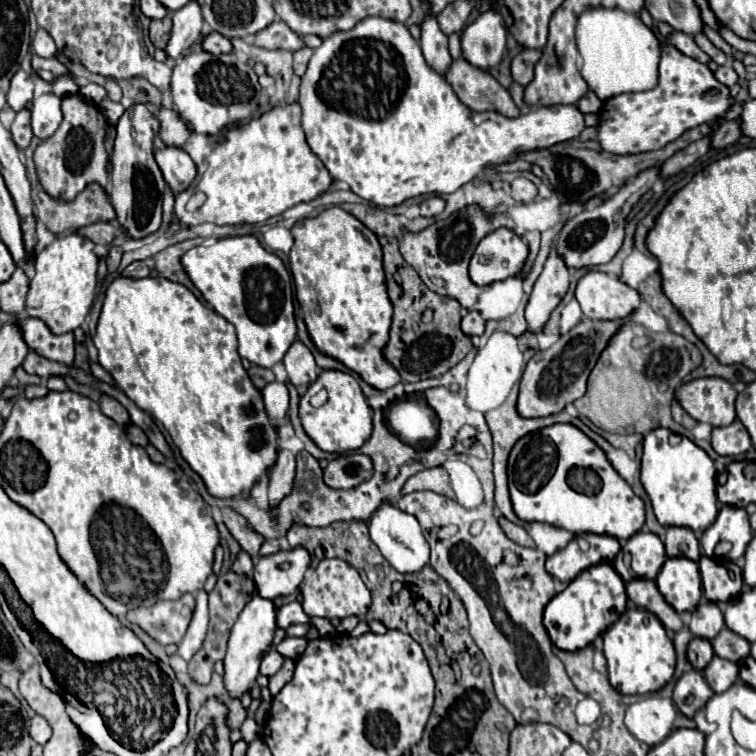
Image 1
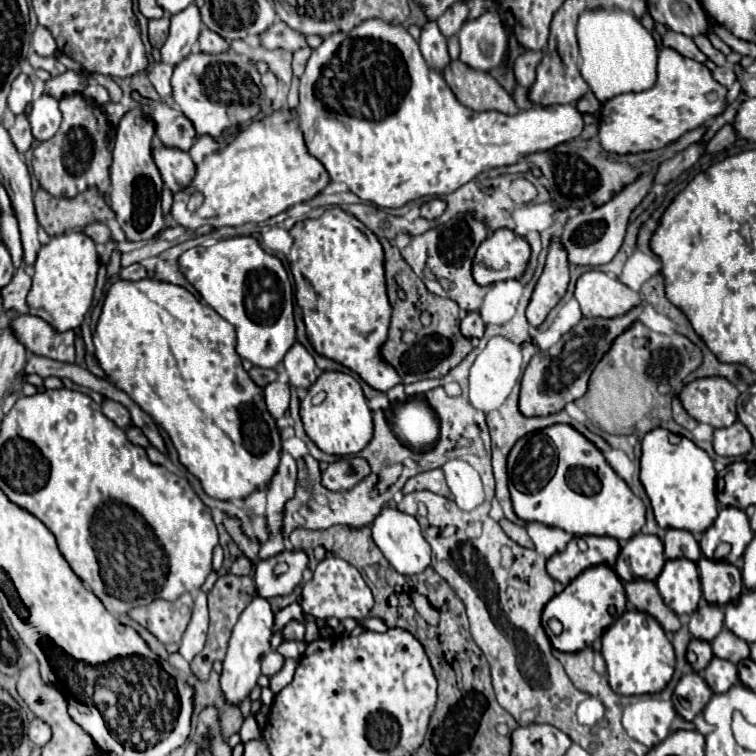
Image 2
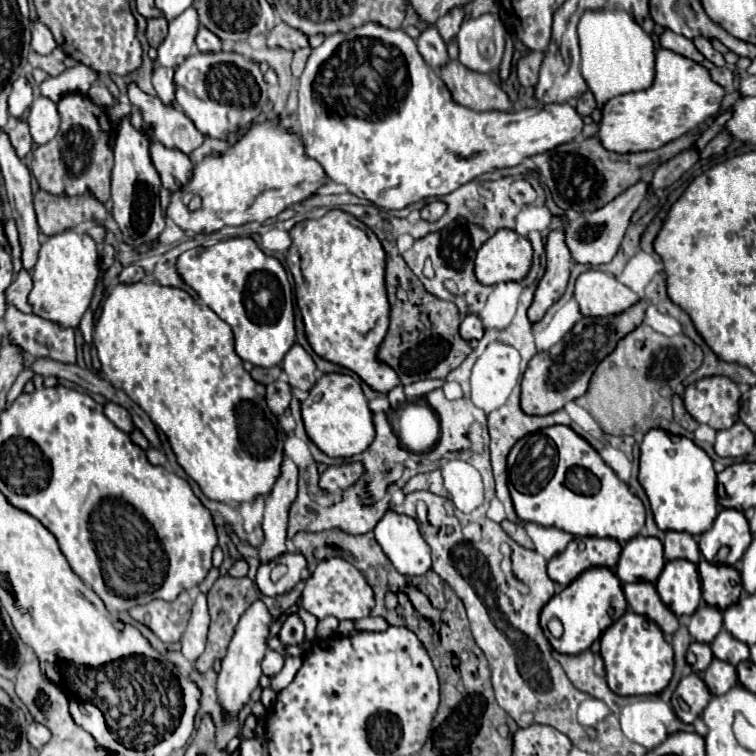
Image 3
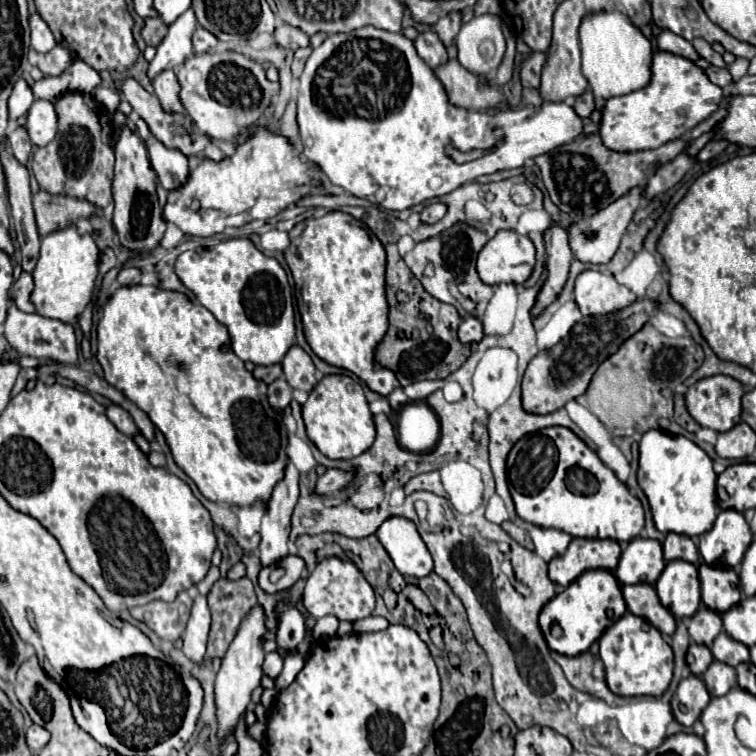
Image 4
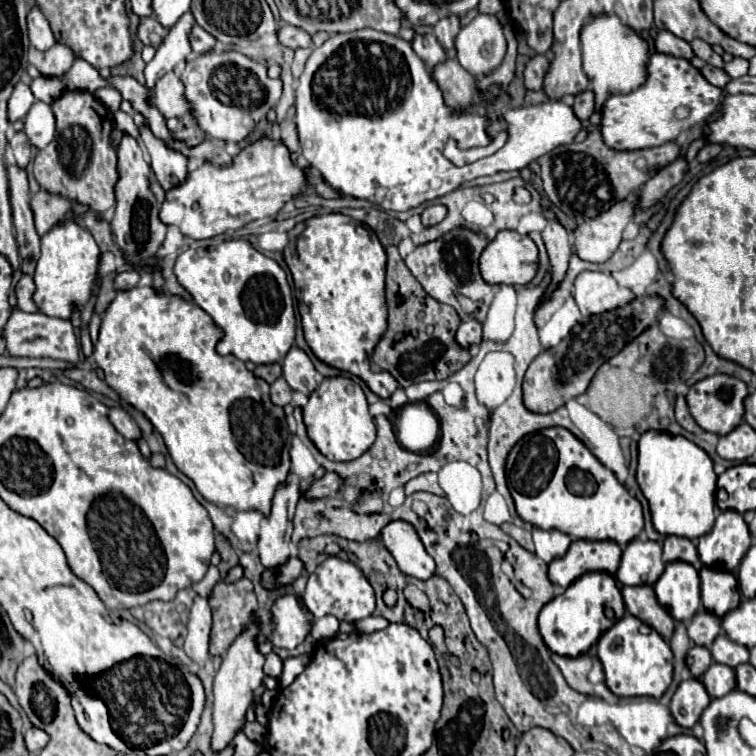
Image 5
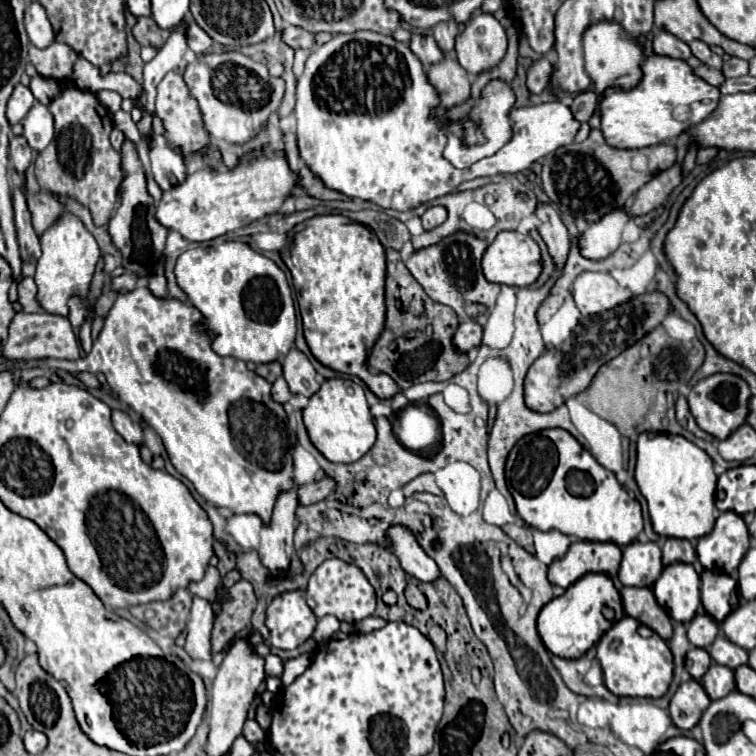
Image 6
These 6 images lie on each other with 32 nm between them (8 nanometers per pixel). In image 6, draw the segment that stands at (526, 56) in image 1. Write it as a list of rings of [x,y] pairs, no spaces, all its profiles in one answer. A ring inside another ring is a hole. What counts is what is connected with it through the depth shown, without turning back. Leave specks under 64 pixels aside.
[[[542,56],[540,60],[532,62],[526,74],[526,86],[530,92],[540,94],[548,88],[548,76],[552,74],[552,64]]]

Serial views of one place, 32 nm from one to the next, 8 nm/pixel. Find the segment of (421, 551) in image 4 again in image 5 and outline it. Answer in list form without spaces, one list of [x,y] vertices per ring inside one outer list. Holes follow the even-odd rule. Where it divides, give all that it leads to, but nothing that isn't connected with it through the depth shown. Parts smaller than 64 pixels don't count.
[[[404,520],[388,522],[380,532],[382,544],[394,556],[398,568],[414,578],[426,580],[436,572],[432,556],[426,552],[414,526]]]

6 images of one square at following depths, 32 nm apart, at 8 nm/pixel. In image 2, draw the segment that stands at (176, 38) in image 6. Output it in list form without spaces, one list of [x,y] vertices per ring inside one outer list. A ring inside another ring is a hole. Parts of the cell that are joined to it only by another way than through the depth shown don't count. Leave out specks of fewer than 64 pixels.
[[[190,4],[178,14],[174,14],[172,24],[170,24],[170,36],[164,48],[160,48],[162,62],[176,64],[186,54],[190,54],[192,46],[196,46],[198,42],[200,30],[202,30],[202,18],[200,18],[200,10],[196,4]]]

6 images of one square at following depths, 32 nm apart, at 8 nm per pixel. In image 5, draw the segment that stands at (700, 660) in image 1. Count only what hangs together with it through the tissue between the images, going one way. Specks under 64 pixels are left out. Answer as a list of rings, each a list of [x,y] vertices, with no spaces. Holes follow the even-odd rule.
[[[694,644],[694,646],[688,650],[686,664],[688,664],[692,676],[700,678],[700,676],[708,670],[708,666],[712,664],[712,654],[708,652],[708,648],[704,648],[704,646],[696,646],[696,644]]]

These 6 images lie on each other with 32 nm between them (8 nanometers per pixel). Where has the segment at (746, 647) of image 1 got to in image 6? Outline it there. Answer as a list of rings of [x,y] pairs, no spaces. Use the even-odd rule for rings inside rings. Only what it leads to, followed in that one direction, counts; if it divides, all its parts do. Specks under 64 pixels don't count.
[[[724,634],[716,636],[712,648],[710,648],[710,656],[716,664],[724,664],[728,668],[738,668],[740,664],[748,662],[748,650],[740,648],[738,644],[732,644]]]

